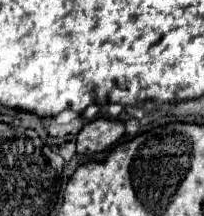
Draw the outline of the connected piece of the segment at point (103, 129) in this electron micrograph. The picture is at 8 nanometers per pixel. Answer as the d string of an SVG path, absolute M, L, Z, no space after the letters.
M97 117L89 121L77 135L77 153L97 153L117 143L125 133L123 121Z

